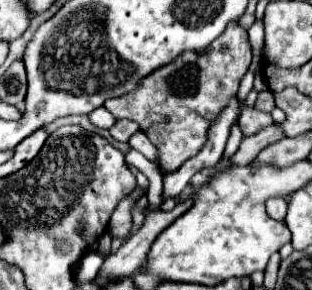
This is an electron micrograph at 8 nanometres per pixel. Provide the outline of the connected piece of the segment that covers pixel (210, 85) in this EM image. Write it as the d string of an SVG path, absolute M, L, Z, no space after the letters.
M230 24L224 30L224 34L210 44L208 50L204 50L200 54L194 54L194 52L180 54L168 66L162 66L160 70L146 76L142 80L142 84L138 86L138 90L130 92L126 96L120 96L120 98L106 100L104 108L110 110L114 118L130 118L130 120L138 122L142 132L160 150L160 156L158 156L160 170L162 172L172 172L182 162L186 162L188 158L198 154L198 150L202 150L202 142L206 142L206 130L210 128L210 122L214 122L214 118L218 118L218 114L228 106L230 98L234 98L238 94L240 80L246 74L246 70L250 66L250 60L252 60L252 54L250 54L250 44L248 44L246 30L242 30L238 24Z

